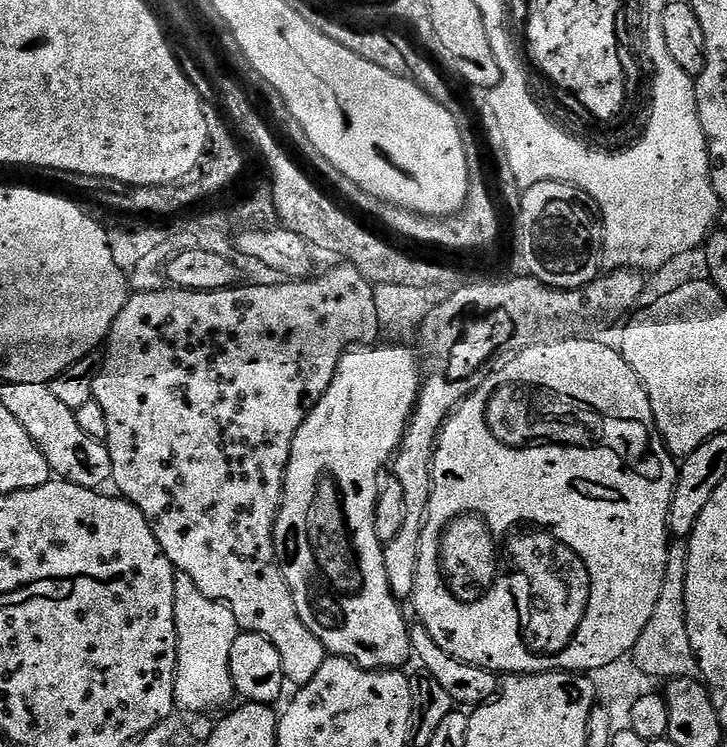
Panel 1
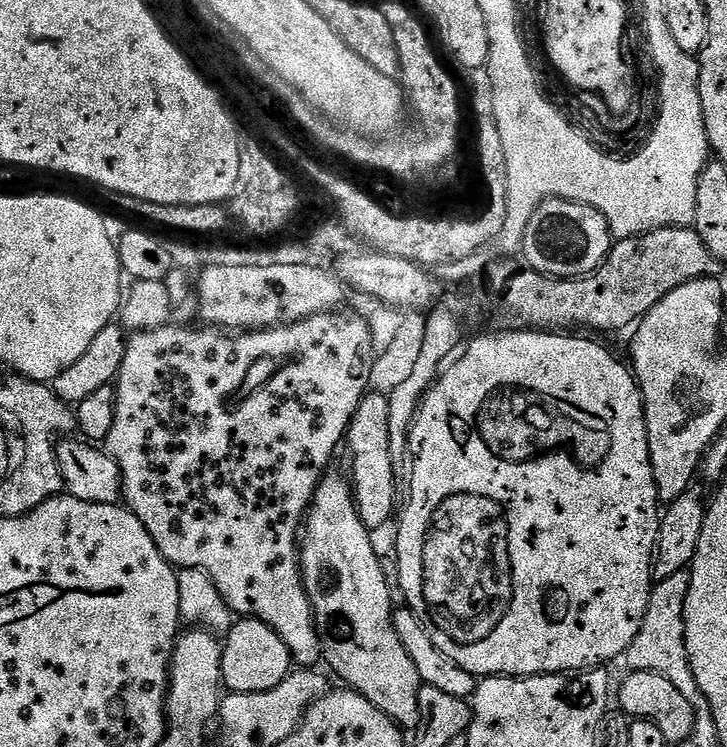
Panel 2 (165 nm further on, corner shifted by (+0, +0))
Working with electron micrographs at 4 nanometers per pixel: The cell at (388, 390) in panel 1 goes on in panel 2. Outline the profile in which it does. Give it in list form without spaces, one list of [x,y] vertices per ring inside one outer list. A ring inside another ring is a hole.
[[[325,475],[316,487],[316,492],[312,496],[312,505],[308,508],[306,523],[302,528],[302,539],[300,545],[300,573],[304,579],[304,589],[312,603],[312,614],[316,617],[316,629],[320,632],[320,642],[322,645],[322,656],[328,664],[344,679],[343,683],[347,687],[361,692],[370,702],[374,702],[374,706],[378,706],[378,710],[382,710],[389,718],[395,720],[401,729],[414,730],[418,724],[418,694],[422,687],[422,681],[418,670],[414,666],[414,662],[410,662],[410,654],[406,654],[406,646],[402,646],[402,642],[398,638],[398,634],[392,625],[392,614],[394,611],[394,603],[392,604],[393,589],[386,582],[386,574],[384,573],[384,565],[382,556],[376,553],[376,548],[372,545],[370,530],[362,522],[362,518],[356,509],[356,501],[352,495],[352,489],[349,481],[344,480],[340,476]]]

